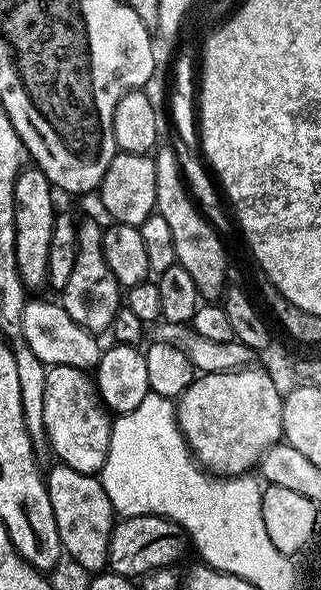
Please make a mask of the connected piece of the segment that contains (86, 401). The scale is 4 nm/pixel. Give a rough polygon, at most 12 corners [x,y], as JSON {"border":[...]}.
{"border":[[47,368],[42,415],[56,459],[97,476],[112,419],[85,370]]}

